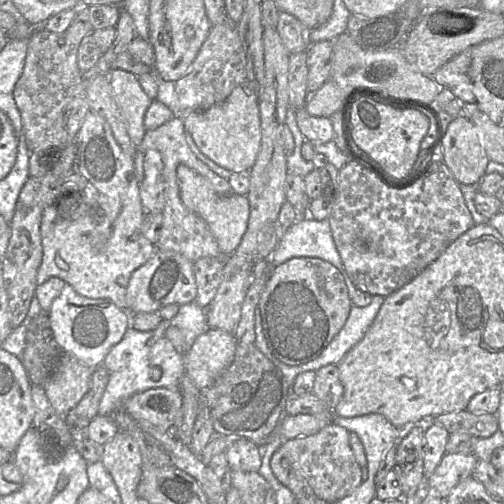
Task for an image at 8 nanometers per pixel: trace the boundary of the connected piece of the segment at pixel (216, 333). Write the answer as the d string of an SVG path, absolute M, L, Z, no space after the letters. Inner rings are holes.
M209 328L184 357L186 375L197 388L208 388L233 362L236 347L233 334Z

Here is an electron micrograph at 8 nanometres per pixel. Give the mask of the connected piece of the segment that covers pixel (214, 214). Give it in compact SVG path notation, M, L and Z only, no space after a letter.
M184 165L177 168L177 180L183 205L206 222L224 258L230 256L247 230L250 215L247 197L234 193L227 196L217 194L204 177Z

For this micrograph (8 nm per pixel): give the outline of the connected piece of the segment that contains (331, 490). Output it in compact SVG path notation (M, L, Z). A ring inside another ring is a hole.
M329 423L319 432L284 440L280 446L298 467L314 494L325 503L334 503L351 495L362 483L362 473L349 443L349 432Z

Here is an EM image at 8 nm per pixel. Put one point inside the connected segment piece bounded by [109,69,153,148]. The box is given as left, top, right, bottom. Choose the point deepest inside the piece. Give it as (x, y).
(133, 102)

